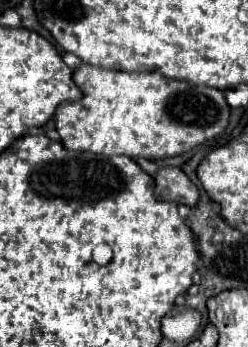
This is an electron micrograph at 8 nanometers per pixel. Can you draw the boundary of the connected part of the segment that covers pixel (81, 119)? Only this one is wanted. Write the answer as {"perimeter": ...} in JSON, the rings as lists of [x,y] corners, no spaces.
{"perimeter":[[[82,62],[72,72],[72,78],[84,96],[78,102],[62,102],[62,106],[58,106],[54,114],[60,142],[68,150],[94,152],[94,154],[104,154],[104,156],[124,154],[130,158],[142,156],[146,160],[158,160],[158,158],[178,156],[214,138],[216,134],[224,132],[230,120],[230,106],[226,104],[224,94],[208,86],[186,84],[182,80],[172,80],[154,72],[130,74],[130,72],[120,72],[120,70],[106,70],[106,68],[90,66],[86,62]]]}

